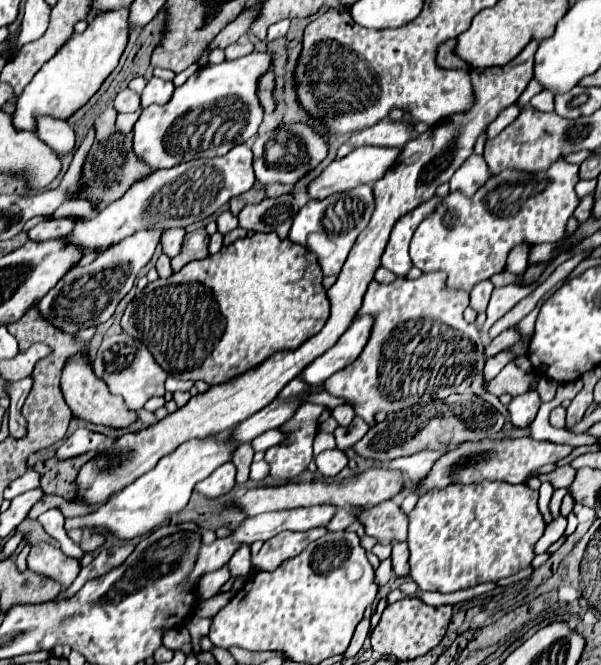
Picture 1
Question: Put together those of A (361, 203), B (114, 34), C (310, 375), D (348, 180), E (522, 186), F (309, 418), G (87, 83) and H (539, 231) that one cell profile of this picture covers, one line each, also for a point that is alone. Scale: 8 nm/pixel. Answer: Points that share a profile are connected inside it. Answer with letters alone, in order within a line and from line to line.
A
B G
C
D
E H
F

